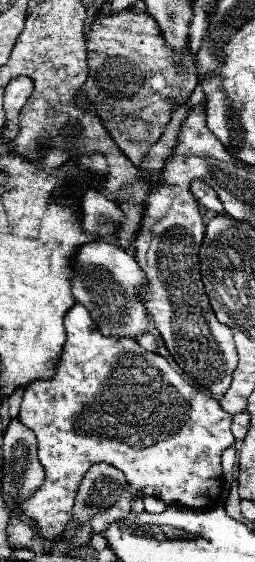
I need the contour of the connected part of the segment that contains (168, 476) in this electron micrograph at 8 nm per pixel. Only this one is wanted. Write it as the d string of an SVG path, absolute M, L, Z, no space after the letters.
M75 303L65 313L63 321L67 337L55 363L55 375L29 383L19 409L19 419L37 435L39 461L47 477L37 495L21 503L23 513L39 525L43 537L55 539L61 529L65 529L65 523L69 523L75 491L93 463L109 463L121 469L129 481L129 489L111 509L95 515L93 529L97 533L103 533L113 523L123 520L135 497L153 495L165 503L181 503L189 509L213 509L223 475L221 453L235 445L231 415L221 409L217 399L191 387L165 357L145 351L135 339L103 337L83 305Z

